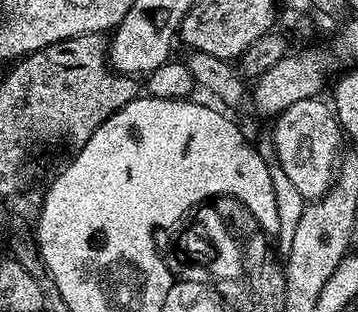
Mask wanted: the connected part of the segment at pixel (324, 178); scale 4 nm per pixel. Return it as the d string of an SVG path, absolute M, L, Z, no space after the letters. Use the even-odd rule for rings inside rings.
M320 97L302 99L290 107L281 109L275 118L276 126L270 131L277 159L286 176L311 203L327 191L332 185L341 156L340 137L342 130L331 104ZM277 120L277 121L276 121Z

